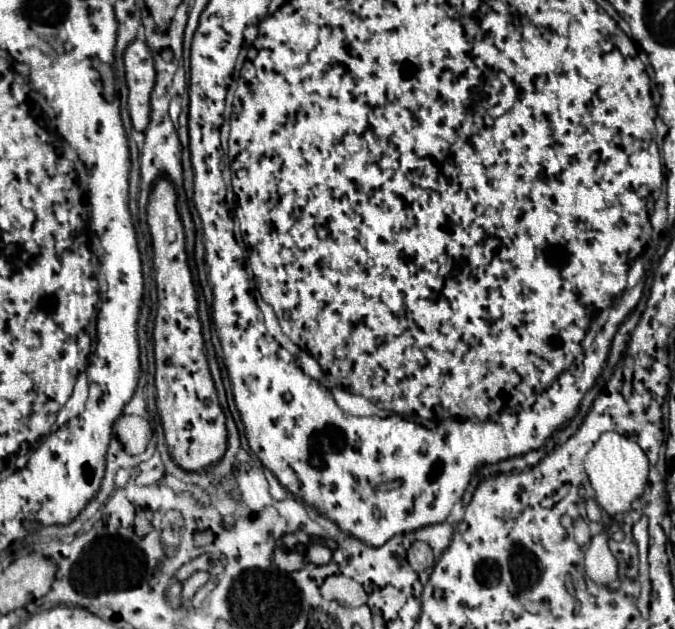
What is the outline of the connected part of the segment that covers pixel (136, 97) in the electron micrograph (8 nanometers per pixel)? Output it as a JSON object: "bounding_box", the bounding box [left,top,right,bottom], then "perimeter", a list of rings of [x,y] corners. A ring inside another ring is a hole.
{"bounding_box":[124,41,156,131],"perimeter":[[[132,41],[124,51],[126,83],[130,89],[128,107],[136,131],[144,131],[150,123],[150,93],[154,87],[156,71],[150,49],[144,41]]]}

